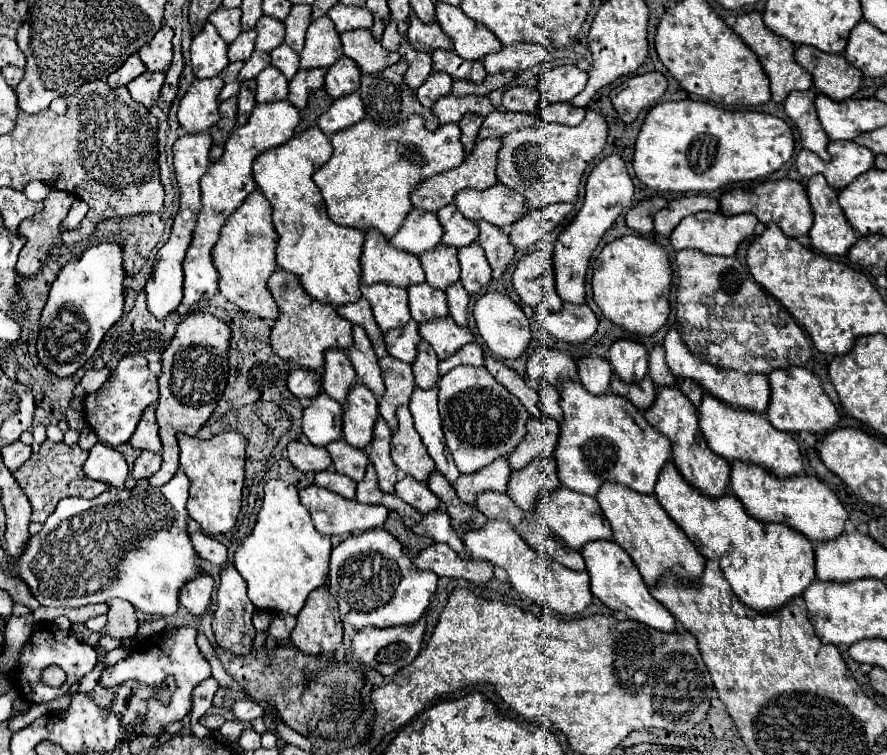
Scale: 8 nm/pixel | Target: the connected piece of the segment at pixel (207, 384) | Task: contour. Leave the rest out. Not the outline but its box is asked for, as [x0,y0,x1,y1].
[150,314,230,486]

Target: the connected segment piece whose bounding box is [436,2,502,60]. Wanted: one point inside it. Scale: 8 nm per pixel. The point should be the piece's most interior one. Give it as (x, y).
(472, 41)

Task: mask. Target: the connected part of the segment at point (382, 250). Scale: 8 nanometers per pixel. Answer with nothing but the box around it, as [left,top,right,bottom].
[362,230,424,288]

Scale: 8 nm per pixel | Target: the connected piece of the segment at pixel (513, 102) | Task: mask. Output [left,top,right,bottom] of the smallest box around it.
[502,86,540,112]

